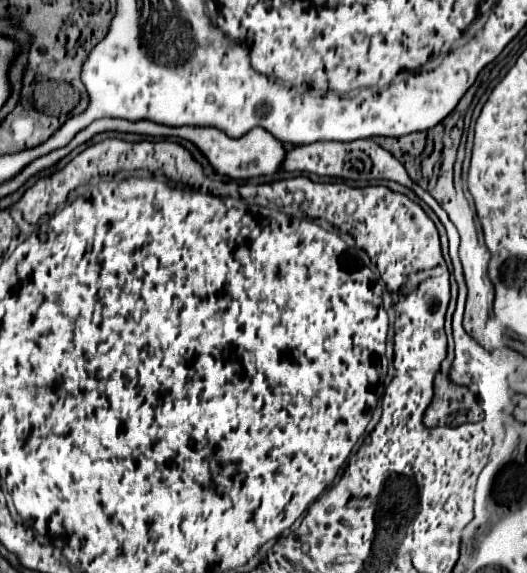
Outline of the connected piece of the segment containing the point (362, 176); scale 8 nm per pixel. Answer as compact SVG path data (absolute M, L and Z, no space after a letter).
M361 139L361 141L349 141L349 143L339 143L339 141L321 141L321 143L311 143L311 145L301 145L295 147L287 153L283 161L285 171L301 171L301 173L315 173L321 177L341 177L341 179L355 179L355 181L371 181L371 179L391 179L401 185L415 191L415 194L425 203L437 203L426 190L411 181L407 175L405 167L397 157L393 157L387 149L377 145L371 139Z

